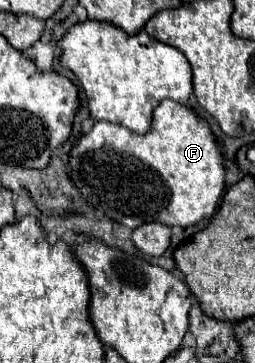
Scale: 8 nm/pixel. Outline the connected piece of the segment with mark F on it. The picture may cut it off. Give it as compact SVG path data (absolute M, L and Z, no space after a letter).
M163 100L163 104L155 108L151 128L145 134L133 134L111 122L95 122L93 130L83 134L69 152L69 176L89 206L101 208L101 212L113 222L135 230L145 222L193 226L203 218L211 218L223 196L225 168L209 124L187 106Z

